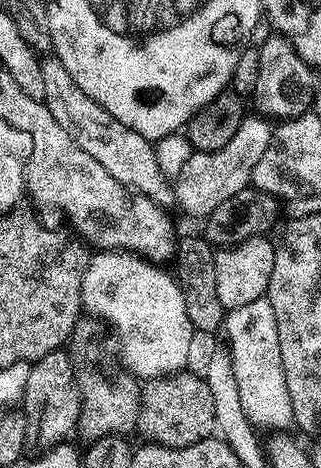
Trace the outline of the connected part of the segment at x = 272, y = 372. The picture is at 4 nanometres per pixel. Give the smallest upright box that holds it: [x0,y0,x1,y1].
[225,296,295,432]

